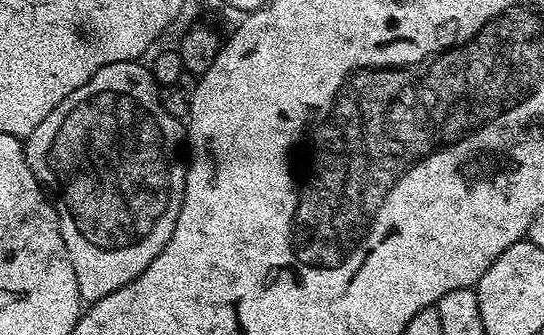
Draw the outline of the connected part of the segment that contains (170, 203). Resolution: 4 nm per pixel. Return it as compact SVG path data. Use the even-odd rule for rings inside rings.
M132 61L130 63L110 63L97 73L81 89L69 93L37 129L28 135L25 140L25 150L27 153L27 164L31 166L31 171L35 179L49 196L59 218L59 228L61 237L65 241L65 249L69 249L69 261L73 261L73 273L77 273L77 289L80 300L84 304L95 303L101 297L109 297L109 293L117 293L125 285L129 285L135 278L144 271L150 263L165 249L169 237L173 237L173 225L177 221L177 213L181 213L181 201L185 193L185 177L187 169L185 166L185 155L179 150L185 147L185 131L180 120L174 119L165 109L159 100L160 88L155 82L154 75L146 66L142 67L142 62Z

